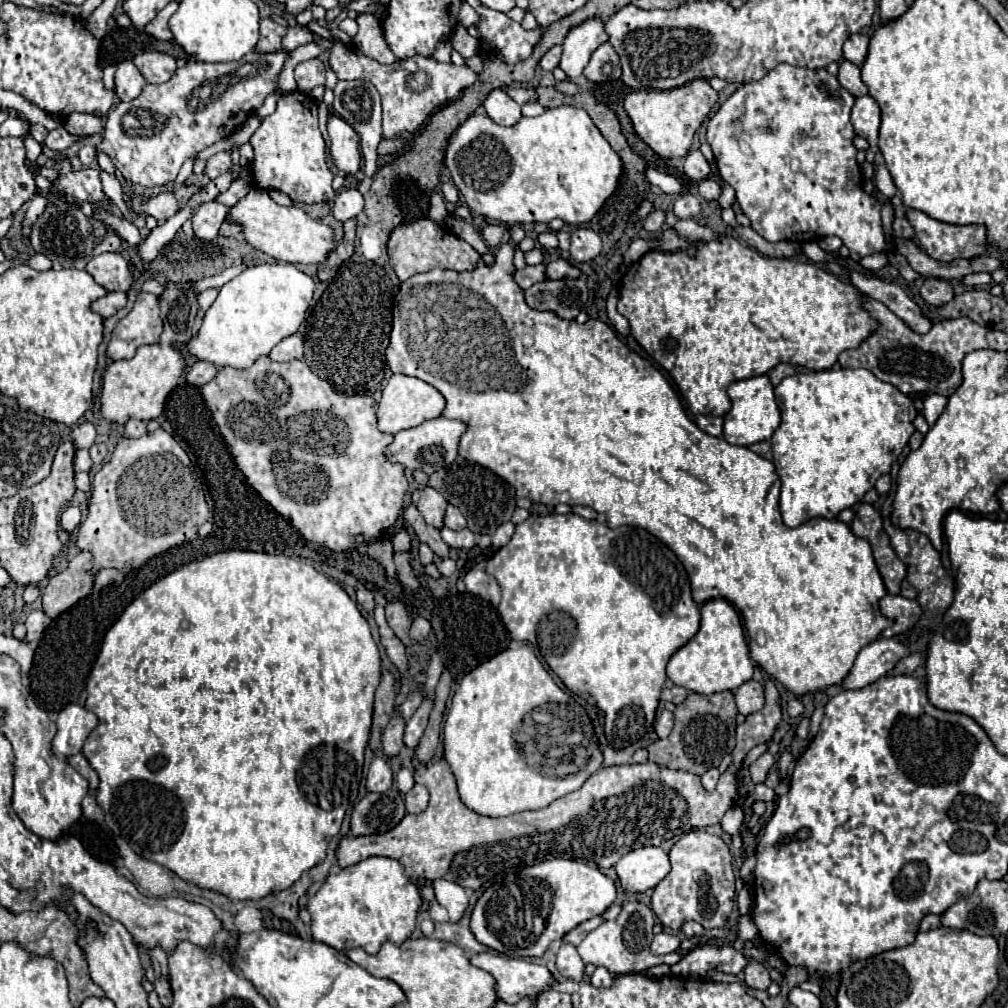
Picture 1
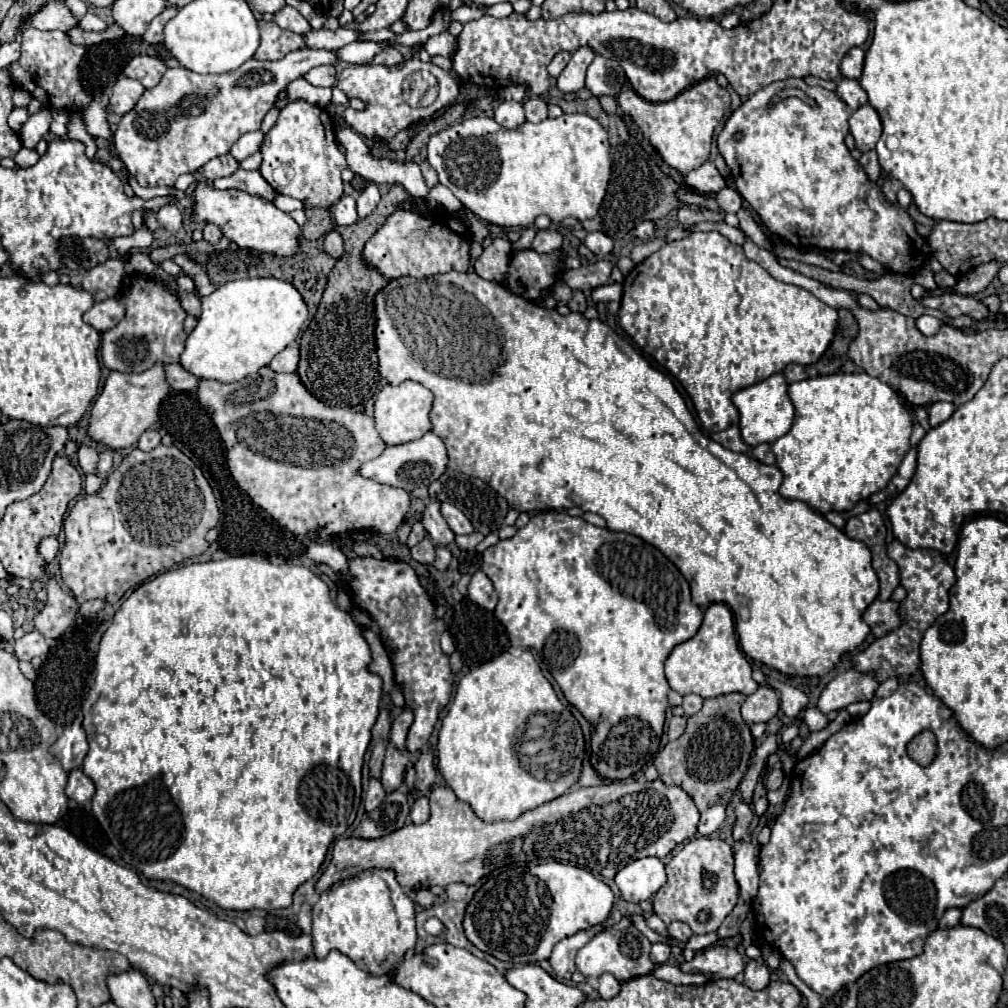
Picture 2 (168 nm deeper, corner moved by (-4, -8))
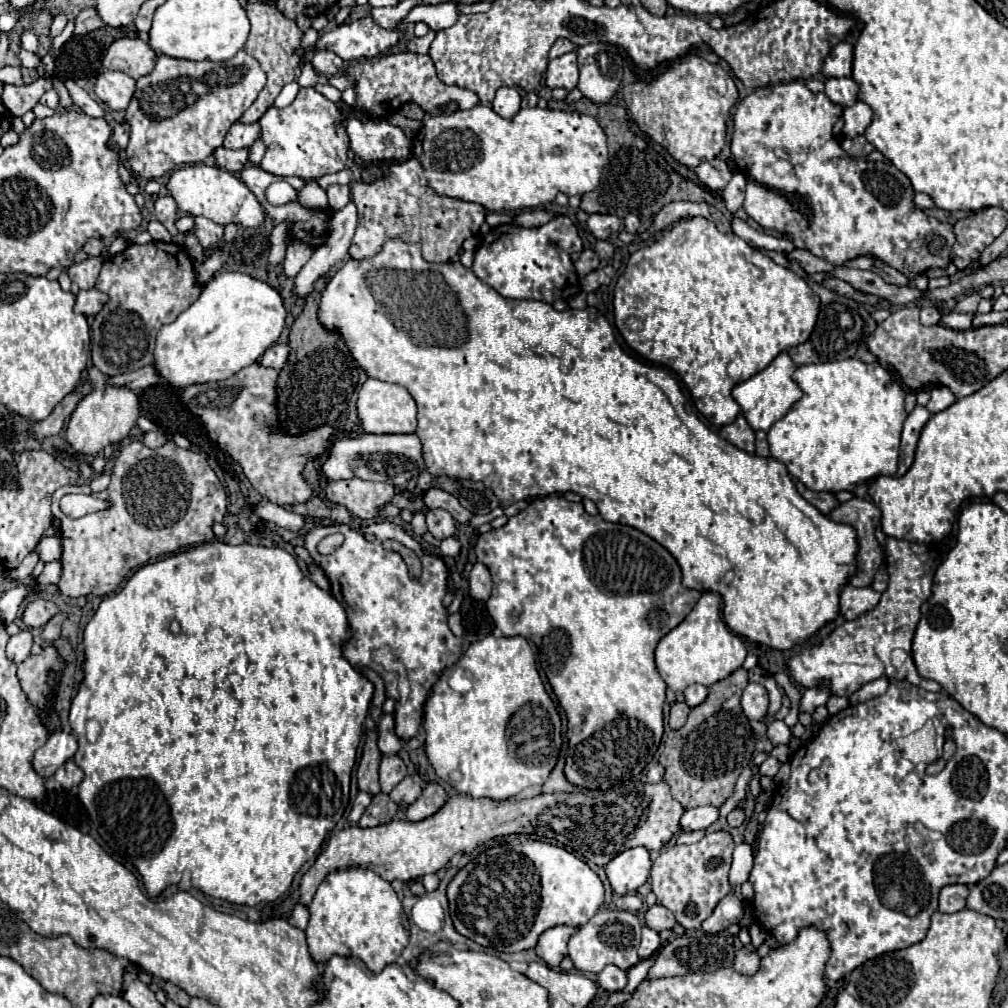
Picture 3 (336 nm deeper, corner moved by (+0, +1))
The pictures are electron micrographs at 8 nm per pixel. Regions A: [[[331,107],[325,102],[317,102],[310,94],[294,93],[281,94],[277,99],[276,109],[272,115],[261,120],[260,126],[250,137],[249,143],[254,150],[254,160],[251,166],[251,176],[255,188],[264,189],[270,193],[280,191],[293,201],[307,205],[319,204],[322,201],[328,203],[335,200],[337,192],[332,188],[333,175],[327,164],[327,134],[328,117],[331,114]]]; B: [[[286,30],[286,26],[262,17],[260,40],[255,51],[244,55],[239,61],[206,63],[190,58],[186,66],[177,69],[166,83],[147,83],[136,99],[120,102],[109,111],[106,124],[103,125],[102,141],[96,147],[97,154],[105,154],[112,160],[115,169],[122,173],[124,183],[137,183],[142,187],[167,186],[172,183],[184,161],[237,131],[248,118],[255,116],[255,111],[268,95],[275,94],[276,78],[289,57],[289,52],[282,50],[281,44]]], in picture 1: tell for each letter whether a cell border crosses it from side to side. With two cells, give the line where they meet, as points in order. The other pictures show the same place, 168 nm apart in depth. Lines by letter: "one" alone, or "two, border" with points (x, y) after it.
A: two, border (317, 102), (317, 127), (327, 143)
B: two, border (281, 50), (268, 52), (255, 51)

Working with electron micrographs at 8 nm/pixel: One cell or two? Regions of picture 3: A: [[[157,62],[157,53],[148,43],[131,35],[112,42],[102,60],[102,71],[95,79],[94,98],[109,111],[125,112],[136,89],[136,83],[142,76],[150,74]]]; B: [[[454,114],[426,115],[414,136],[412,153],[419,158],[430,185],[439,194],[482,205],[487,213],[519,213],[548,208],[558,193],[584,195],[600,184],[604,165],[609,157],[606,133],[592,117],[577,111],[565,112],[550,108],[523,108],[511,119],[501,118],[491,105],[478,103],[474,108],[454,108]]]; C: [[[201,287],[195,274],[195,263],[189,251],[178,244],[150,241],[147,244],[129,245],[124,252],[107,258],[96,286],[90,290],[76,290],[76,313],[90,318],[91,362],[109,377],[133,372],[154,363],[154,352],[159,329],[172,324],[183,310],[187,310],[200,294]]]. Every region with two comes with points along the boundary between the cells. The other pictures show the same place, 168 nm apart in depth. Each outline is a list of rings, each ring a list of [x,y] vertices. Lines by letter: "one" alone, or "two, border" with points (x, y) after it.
A: two, border (102, 70), (107, 68), (123, 71), (136, 81)
B: one
C: two, border (95, 288), (101, 290), (108, 297), (108, 301), (90, 318)

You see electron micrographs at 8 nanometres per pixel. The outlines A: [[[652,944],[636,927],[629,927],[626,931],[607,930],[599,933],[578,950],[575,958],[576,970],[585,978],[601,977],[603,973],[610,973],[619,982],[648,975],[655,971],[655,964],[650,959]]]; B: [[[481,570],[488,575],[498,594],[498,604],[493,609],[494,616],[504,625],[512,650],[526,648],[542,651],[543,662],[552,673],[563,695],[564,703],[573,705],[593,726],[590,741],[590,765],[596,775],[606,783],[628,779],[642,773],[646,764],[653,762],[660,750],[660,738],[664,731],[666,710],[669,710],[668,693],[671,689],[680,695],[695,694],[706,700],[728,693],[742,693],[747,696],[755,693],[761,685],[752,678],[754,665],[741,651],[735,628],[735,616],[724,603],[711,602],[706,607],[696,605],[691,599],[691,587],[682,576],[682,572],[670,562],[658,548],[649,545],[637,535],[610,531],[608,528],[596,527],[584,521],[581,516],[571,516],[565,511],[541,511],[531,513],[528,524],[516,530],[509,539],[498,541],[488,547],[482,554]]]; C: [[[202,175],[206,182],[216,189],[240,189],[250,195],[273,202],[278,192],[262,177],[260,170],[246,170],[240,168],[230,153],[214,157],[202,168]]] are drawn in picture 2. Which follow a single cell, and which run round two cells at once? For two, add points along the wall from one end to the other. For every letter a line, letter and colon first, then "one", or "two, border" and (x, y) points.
A: one
B: two, border (704, 607), (701, 623), (695, 633), (680, 642), (665, 658), (664, 674), (671, 688)
C: two, border (239, 168), (227, 176), (215, 178), (209, 182)

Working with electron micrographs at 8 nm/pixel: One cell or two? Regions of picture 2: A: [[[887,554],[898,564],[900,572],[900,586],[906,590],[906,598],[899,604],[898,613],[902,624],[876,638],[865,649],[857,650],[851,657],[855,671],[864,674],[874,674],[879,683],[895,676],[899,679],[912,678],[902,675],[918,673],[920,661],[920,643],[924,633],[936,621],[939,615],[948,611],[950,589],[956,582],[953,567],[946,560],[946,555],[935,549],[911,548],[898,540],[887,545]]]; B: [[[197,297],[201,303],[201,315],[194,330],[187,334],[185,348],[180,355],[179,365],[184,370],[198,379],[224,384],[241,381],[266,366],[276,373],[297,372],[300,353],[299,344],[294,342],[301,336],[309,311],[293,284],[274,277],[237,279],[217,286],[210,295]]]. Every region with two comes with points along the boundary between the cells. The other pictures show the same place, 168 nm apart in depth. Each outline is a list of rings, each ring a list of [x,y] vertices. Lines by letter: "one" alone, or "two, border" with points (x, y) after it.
A: one
B: two, border (293, 342), (280, 350), (269, 361), (267, 366)

